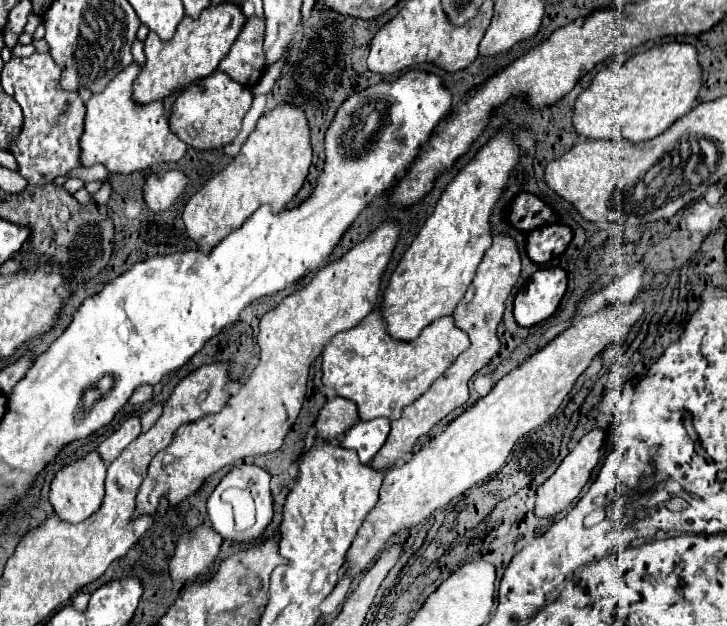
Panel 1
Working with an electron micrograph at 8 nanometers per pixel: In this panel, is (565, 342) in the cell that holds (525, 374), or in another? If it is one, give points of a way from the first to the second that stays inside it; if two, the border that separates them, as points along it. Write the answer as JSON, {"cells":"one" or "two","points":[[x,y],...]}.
{"cells":"one","points":[[545,362]]}

